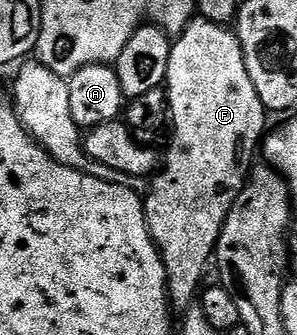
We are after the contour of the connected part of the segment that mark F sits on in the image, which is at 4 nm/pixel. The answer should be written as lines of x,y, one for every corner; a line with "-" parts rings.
198,16
192,18
189,25
172,41
165,89
169,107
170,134
172,133
171,147
167,150
167,158
165,154
165,161
162,163
161,169
150,179
149,189
145,195
145,209
147,211
147,227
151,233
152,240
155,241
155,247
159,249
161,260
165,264
167,297
170,298
172,307
176,311
186,312
196,305
197,299
200,297
201,287
204,285
203,277
207,274
207,265
209,267
212,265
215,257
215,246
219,243
221,228
229,216
229,208
233,208
235,197
243,191
243,186
247,183
247,179
253,169
251,157
257,154
265,137
265,131
268,129
267,118
269,118
269,111
261,104
261,96
257,96
257,88
253,88
253,80
249,80
249,68
245,68
245,56
239,43
238,33
234,29
218,26

